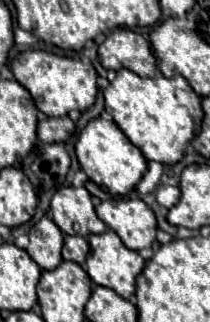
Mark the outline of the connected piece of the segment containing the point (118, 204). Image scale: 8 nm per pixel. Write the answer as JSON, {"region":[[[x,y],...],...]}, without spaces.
{"region":[[[110,198],[96,206],[96,212],[130,250],[150,248],[156,242],[156,216],[140,198]]]}

